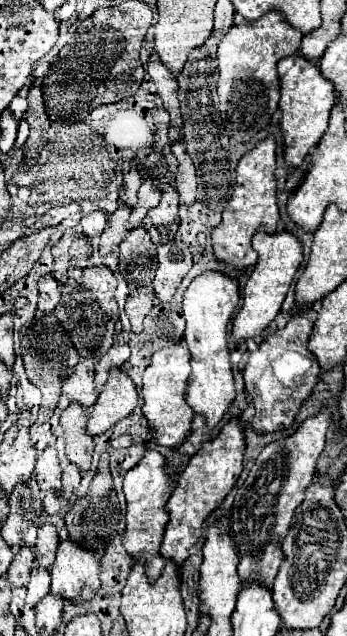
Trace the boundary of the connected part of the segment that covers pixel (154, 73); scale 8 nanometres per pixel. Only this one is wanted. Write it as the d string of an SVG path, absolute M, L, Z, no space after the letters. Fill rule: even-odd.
M150 54L148 58L148 74L156 84L158 96L164 102L164 108L170 114L170 140L176 142L182 138L182 116L180 116L180 102L178 102L178 82L176 76L162 64L158 54Z

